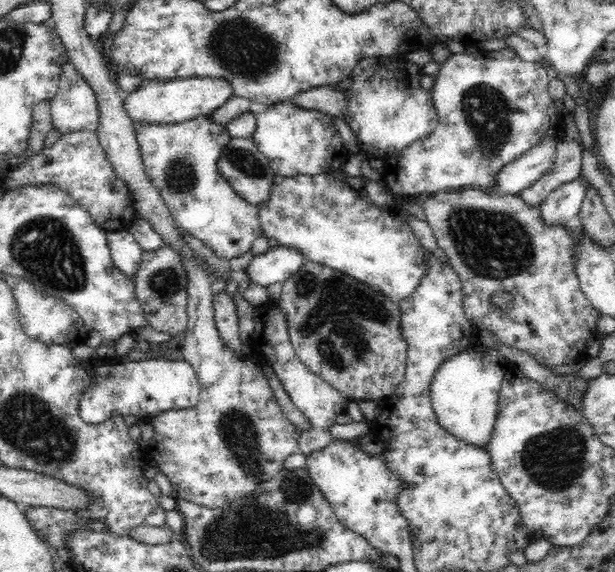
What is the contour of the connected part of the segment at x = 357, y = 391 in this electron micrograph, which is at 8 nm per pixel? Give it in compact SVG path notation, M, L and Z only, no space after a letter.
M307 261L294 276L282 284L277 301L286 316L287 330L298 357L312 373L352 400L388 399L404 381L409 345L402 336L400 301L386 296L354 277Z

